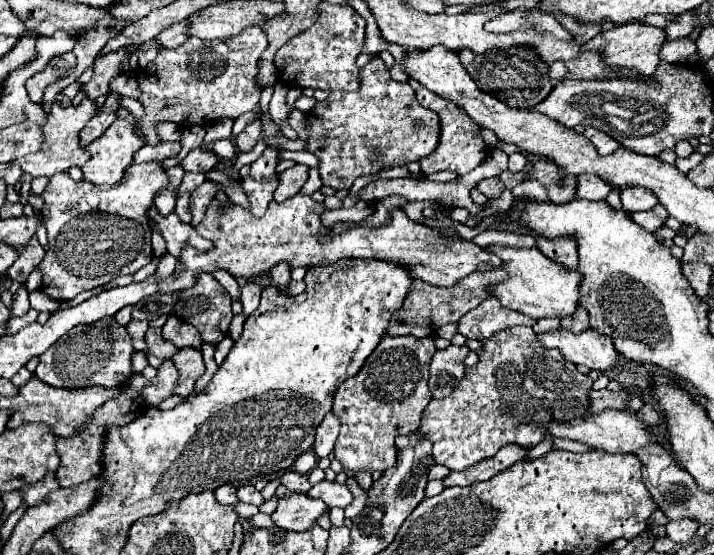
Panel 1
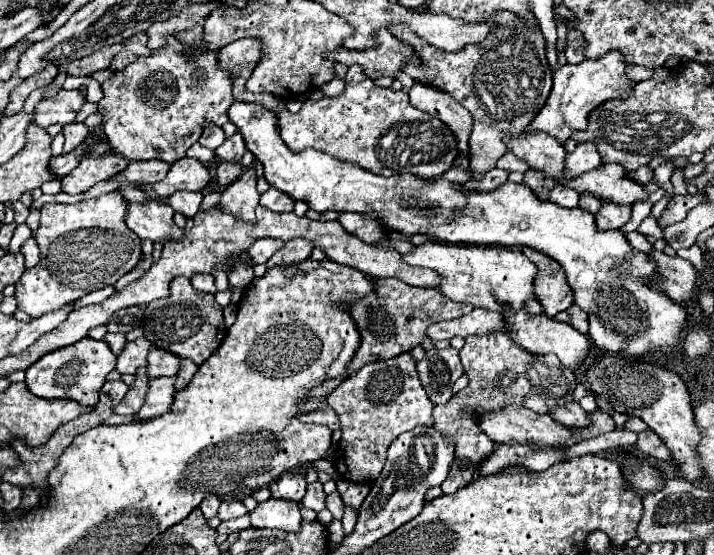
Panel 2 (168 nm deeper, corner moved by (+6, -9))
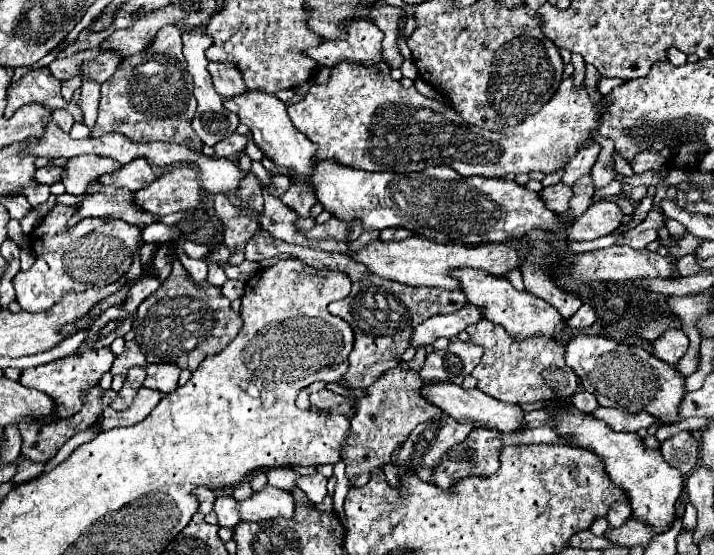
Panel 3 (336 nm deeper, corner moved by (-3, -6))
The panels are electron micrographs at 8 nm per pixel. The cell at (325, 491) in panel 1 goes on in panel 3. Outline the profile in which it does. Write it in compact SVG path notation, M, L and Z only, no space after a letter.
M315 472L311 476L301 476L297 480L297 486L307 494L307 498L313 504L319 504L327 496L327 478L319 472Z

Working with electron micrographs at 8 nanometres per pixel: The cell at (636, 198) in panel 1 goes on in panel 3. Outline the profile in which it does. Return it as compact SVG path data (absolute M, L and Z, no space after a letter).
M595 202L589 206L585 214L581 214L573 224L567 228L567 240L581 242L581 240L595 240L599 236L607 236L621 226L623 212L615 202Z

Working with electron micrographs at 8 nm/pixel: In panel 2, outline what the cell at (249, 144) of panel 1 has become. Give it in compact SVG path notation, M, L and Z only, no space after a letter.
M240 133L228 137L218 149L216 149L216 157L220 157L220 161L240 161L242 155L246 151L244 139Z

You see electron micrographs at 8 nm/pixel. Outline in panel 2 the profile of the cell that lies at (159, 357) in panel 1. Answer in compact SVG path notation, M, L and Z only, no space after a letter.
M138 337L136 341L126 343L124 351L118 355L116 371L118 373L130 373L134 375L138 367L146 367L146 355L150 351L150 341Z

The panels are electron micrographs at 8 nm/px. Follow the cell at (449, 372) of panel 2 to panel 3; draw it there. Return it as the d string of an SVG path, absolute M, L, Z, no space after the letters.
M453 340L449 348L445 350L433 350L427 354L423 368L419 370L419 376L427 382L451 382L461 384L465 376L471 374L471 370L479 364L483 356L483 348L479 348L473 342L461 342Z

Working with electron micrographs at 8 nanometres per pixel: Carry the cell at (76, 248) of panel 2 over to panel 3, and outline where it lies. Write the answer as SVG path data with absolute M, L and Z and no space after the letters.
M56 204L29 236L35 264L13 278L17 302L27 312L45 312L67 292L83 292L113 284L127 274L133 262L135 248L141 240L139 228L117 218L87 218L69 228L67 221L74 212L72 206Z

